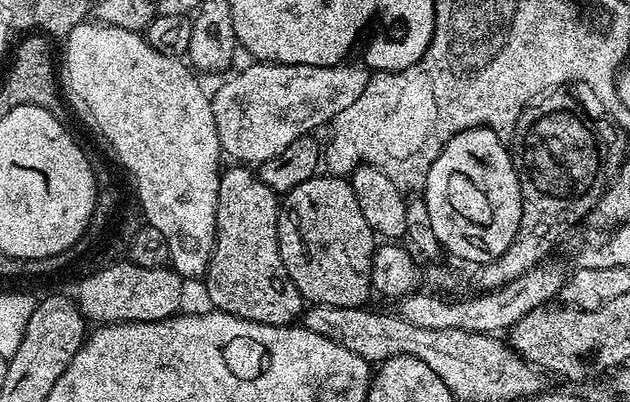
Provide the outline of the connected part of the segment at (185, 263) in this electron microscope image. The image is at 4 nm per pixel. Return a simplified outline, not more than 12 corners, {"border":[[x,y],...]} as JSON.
{"border":[[79,23],[63,82],[203,280],[222,152],[209,92],[139,31]]}

